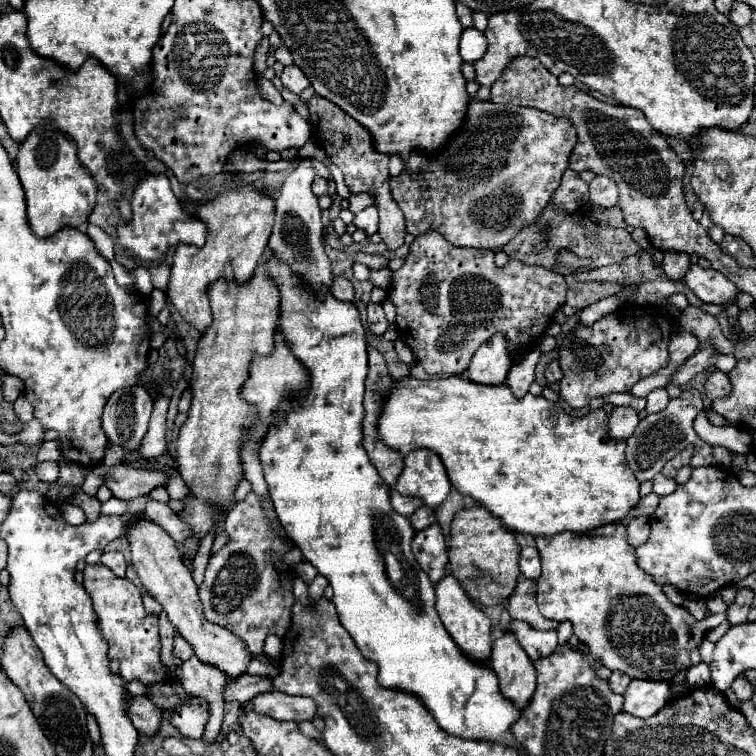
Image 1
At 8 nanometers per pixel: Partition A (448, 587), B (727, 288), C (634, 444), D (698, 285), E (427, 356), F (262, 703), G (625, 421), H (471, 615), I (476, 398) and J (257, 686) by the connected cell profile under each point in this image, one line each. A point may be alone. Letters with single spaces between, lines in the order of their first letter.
A H
B D
C
E
F
G
I
J

